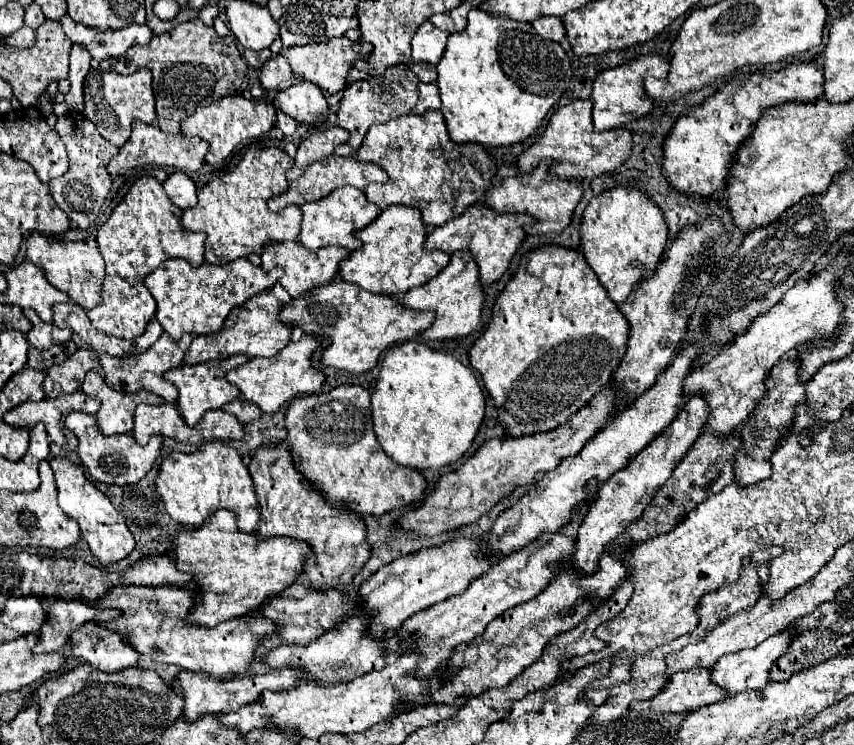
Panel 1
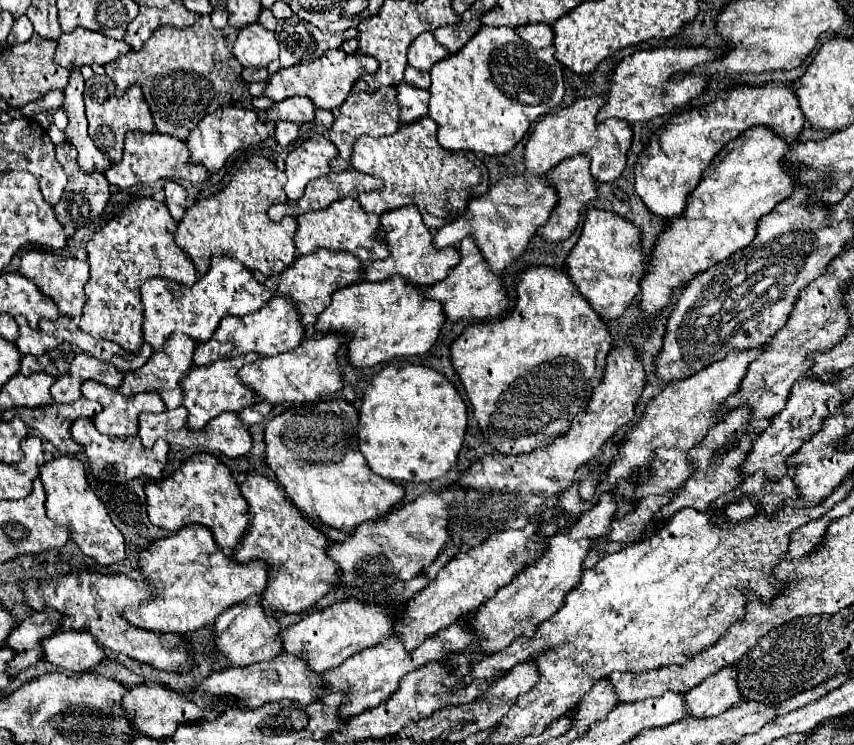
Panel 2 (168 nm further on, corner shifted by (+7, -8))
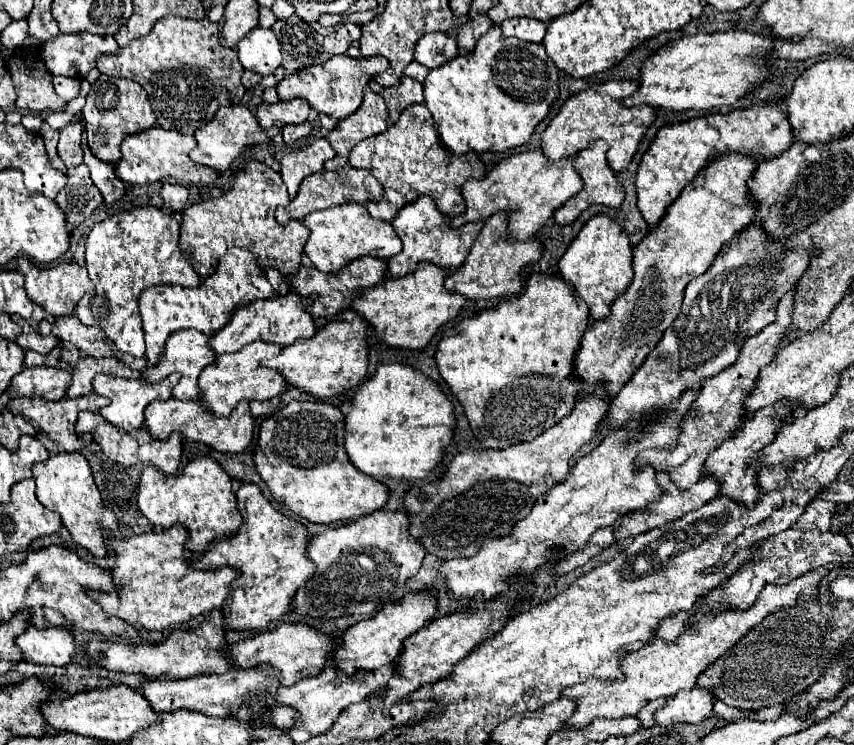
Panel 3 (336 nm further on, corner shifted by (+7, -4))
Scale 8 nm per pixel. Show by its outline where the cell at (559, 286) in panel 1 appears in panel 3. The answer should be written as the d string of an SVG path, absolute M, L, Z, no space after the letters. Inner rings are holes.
M531 274L527 278L527 286L525 286L525 292L520 296L511 297L509 299L501 301L495 308L489 308L489 310L483 310L479 316L475 318L465 318L463 322L455 324L453 328L449 328L441 342L437 344L437 352L435 352L435 362L437 362L437 370L441 374L441 378L447 382L451 394L457 398L457 402L463 406L465 410L465 416L469 420L469 426L475 434L475 438L481 442L483 448L491 448L491 450L505 450L507 446L511 444L517 444L517 442L527 442L527 440L533 440L537 434L545 432L547 428L555 426L561 418L569 416L573 406L577 404L577 390L579 390L579 380L573 376L573 358L575 358L575 352L579 348L579 340L585 332L589 324L589 308L587 304L577 296L577 292L571 288L571 284L567 284L563 278L559 276L547 276L547 274Z

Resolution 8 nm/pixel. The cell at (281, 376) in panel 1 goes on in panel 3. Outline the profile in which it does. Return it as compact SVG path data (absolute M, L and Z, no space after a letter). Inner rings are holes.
M363 316L353 320L335 320L323 326L311 340L297 340L295 344L281 350L279 356L267 360L267 366L283 374L283 378L307 394L313 394L318 401L337 396L357 386L367 376L369 366L369 322Z

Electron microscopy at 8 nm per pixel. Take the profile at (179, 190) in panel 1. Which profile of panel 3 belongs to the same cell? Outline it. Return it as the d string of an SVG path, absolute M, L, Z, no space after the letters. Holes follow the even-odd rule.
M163 184L161 188L161 198L173 212L181 212L187 206L187 196L189 196L187 188L179 184Z

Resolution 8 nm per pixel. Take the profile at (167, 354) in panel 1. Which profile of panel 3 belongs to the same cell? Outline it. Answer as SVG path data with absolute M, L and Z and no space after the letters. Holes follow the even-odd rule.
M179 330L175 332L175 336L171 336L171 340L167 340L167 348L165 348L165 358L163 362L159 362L155 368L147 368L143 374L145 382L159 382L163 380L167 374L171 372L179 372L181 380L179 384L173 388L173 398L177 400L197 400L201 390L199 390L199 374L207 364L215 362L215 352L209 348L209 336L199 332L199 330Z

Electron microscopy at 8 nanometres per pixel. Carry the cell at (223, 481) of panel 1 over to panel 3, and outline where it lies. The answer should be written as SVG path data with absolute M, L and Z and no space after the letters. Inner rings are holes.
M211 456L191 460L187 468L183 468L183 472L177 476L167 476L157 468L147 466L139 480L137 506L141 514L155 526L185 526L189 532L185 546L193 554L201 554L207 548L207 544L211 544L211 540L229 536L241 524L237 500L231 490L231 478Z

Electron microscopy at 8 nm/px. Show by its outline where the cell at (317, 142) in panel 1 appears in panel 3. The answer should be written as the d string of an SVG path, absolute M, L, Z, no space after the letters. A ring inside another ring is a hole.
M319 138L311 142L307 148L289 152L281 158L281 170L279 174L283 176L283 182L287 184L289 198L293 198L299 190L299 184L305 176L319 172L323 168L323 162L331 160L335 156L335 150L325 138Z

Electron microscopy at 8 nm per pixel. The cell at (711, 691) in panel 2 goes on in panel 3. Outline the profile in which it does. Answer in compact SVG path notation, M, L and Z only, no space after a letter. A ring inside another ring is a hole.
M699 688L687 690L687 692L677 692L675 698L667 700L665 706L661 706L653 718L655 724L659 726L671 726L671 724L697 724L703 722L705 718L711 716L713 710L713 700L711 692L703 692Z

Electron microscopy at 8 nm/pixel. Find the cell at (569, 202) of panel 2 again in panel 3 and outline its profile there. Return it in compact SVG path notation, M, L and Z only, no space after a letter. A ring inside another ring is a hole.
M599 140L599 142L591 144L587 150L579 152L579 154L575 156L575 160L573 160L573 162L575 162L575 170L581 174L585 186L583 186L583 190L581 190L577 196L573 196L571 200L567 200L567 202L553 214L553 218L555 218L557 224L561 224L561 226L571 224L571 222L573 222L583 210L587 210L591 204L603 204L603 206L609 206L609 208L619 208L619 206L623 204L623 198L625 198L623 186L617 182L617 176L615 176L615 172L611 170L611 166L607 164L605 154L607 154L607 142Z

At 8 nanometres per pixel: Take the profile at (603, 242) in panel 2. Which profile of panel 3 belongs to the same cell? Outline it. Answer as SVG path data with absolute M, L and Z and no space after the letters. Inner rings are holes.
M597 214L581 228L577 238L571 242L571 246L559 260L561 278L569 282L575 288L575 292L585 300L585 304L589 306L591 320L605 318L613 300L631 284L631 252L633 248L627 234L605 214Z

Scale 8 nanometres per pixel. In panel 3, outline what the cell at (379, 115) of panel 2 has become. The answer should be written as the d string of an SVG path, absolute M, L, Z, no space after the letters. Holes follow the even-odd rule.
M367 90L359 110L339 120L335 130L329 132L327 140L335 148L337 156L325 164L325 170L337 170L345 166L349 152L357 142L383 134L387 128L389 124L387 124L387 108L385 108L383 96Z

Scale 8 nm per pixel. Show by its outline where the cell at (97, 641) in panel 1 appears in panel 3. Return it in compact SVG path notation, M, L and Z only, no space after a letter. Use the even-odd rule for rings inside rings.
M27 628L15 638L23 660L29 664L65 666L75 654L75 642L69 630L63 628Z

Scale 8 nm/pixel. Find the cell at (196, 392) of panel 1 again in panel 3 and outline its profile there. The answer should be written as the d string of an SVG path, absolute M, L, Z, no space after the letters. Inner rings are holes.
M253 342L253 344L241 348L235 354L219 354L215 364L207 366L199 376L199 388L201 388L201 398L199 400L205 406L209 406L215 416L225 418L235 410L235 406L241 400L269 400L269 398L281 396L289 388L287 380L279 372L269 370L259 362L267 356L277 356L279 352L281 352L281 348L275 346L275 344Z

